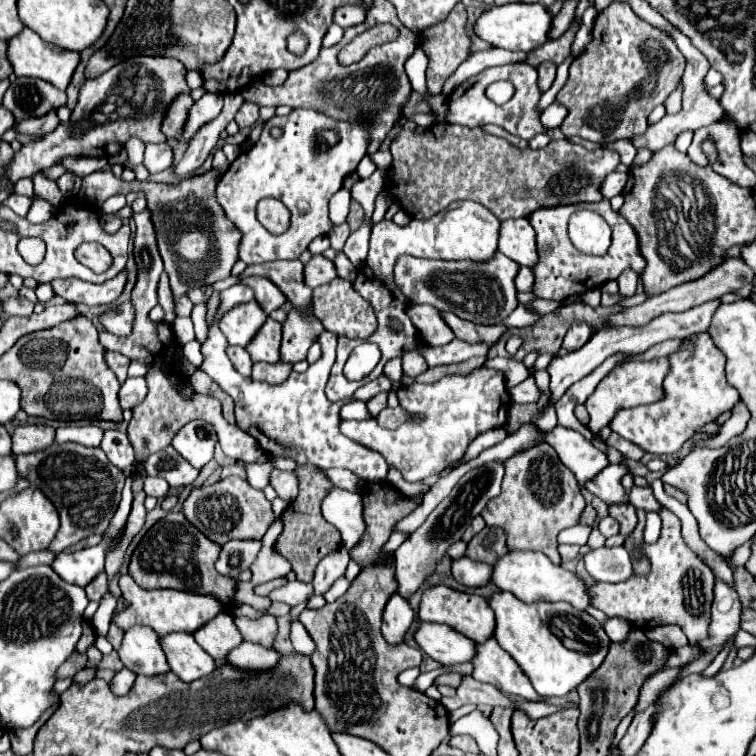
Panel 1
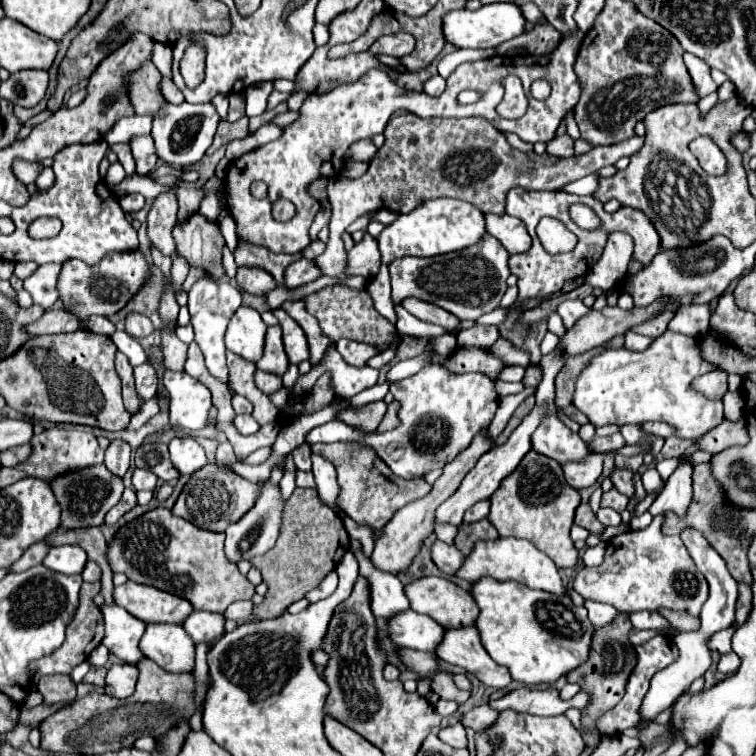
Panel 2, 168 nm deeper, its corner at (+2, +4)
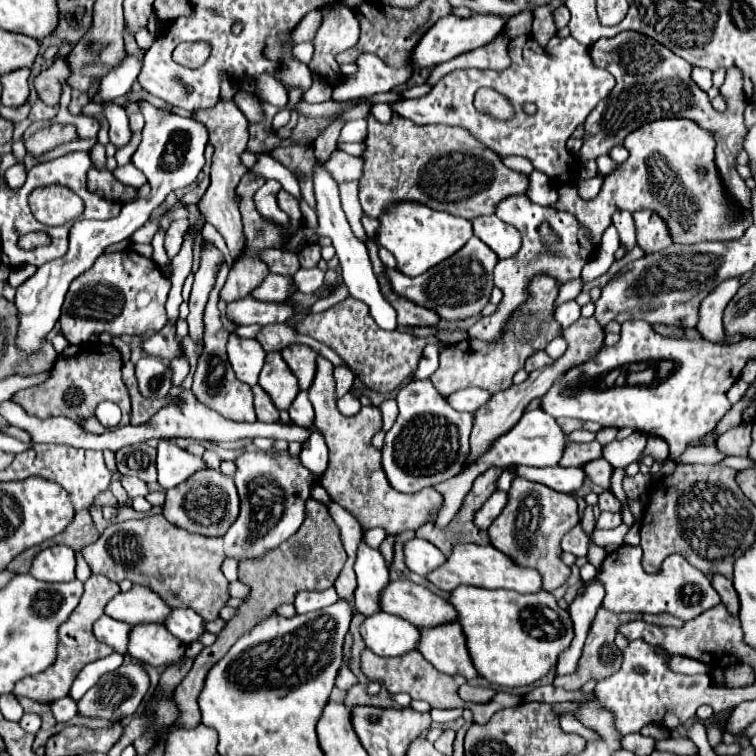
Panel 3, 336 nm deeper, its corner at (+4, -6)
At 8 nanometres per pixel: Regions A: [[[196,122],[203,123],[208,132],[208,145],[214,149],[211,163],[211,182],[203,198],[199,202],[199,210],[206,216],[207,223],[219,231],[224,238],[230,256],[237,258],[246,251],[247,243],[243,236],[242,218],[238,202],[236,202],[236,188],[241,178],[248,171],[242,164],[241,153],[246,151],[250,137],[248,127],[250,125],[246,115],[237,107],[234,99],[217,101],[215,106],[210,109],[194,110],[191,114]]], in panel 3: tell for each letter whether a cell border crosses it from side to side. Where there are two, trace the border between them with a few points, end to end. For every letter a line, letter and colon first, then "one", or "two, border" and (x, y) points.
A: one

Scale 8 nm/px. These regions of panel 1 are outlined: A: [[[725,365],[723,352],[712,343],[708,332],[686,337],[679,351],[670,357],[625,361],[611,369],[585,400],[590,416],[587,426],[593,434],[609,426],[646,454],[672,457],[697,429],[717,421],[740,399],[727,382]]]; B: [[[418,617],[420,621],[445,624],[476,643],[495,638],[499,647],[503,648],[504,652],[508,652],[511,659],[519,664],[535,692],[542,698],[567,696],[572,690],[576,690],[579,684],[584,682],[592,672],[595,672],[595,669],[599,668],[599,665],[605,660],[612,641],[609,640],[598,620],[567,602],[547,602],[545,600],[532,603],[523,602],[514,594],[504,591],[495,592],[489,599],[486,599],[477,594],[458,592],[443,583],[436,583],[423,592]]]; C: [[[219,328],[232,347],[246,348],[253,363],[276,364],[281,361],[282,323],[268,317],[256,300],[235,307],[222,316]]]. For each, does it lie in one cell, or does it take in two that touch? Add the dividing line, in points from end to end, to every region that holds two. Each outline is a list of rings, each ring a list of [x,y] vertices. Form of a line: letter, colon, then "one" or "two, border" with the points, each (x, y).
A: two, border (670, 357), (670, 367), (663, 380), (665, 397), (657, 402), (623, 408), (609, 425)
B: two, border (488, 599), (487, 603), (491, 608), (495, 622), (492, 637)
C: two, border (268, 317), (257, 332), (246, 347)

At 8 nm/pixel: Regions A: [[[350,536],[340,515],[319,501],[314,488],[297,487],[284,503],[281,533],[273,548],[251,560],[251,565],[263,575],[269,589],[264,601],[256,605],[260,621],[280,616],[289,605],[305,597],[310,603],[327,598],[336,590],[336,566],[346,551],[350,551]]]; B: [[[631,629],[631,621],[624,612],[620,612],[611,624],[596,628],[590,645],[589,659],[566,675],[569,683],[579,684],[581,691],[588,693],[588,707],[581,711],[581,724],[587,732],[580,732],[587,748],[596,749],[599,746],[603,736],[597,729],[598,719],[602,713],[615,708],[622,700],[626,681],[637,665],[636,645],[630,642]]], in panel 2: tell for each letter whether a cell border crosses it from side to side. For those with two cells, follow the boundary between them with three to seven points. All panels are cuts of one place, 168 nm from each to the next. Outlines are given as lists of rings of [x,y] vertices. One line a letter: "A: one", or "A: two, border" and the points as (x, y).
A: two, border (335, 569), (330, 570), (305, 596)
B: one

